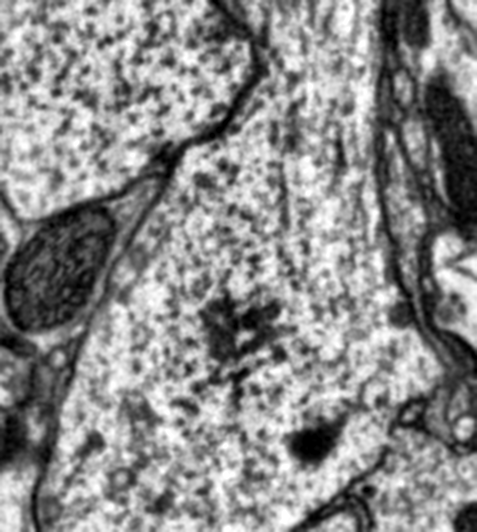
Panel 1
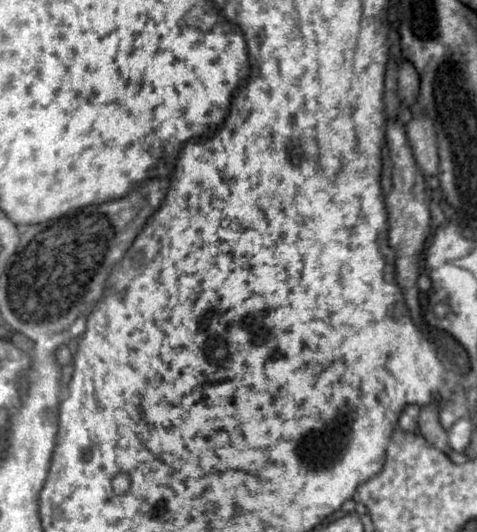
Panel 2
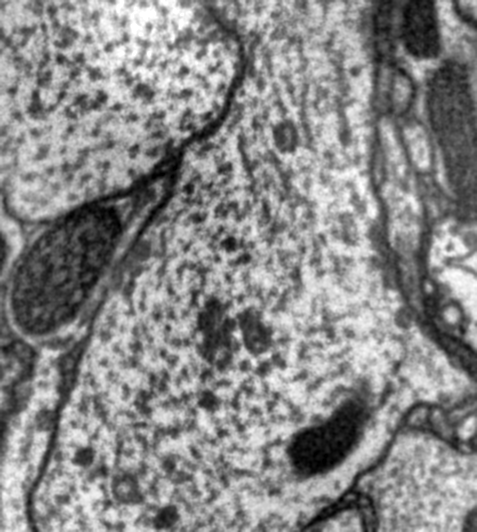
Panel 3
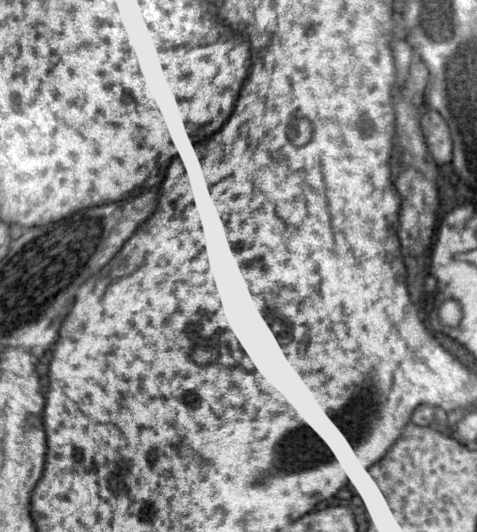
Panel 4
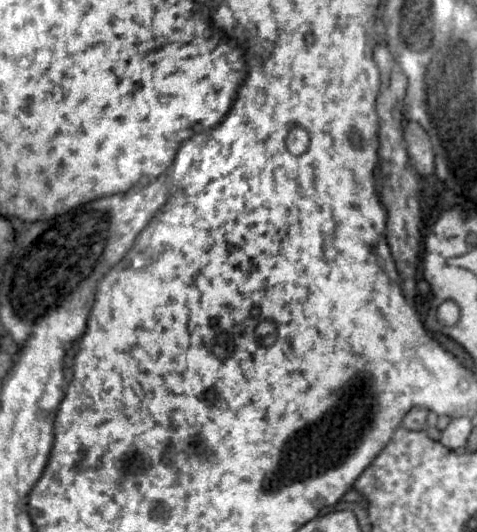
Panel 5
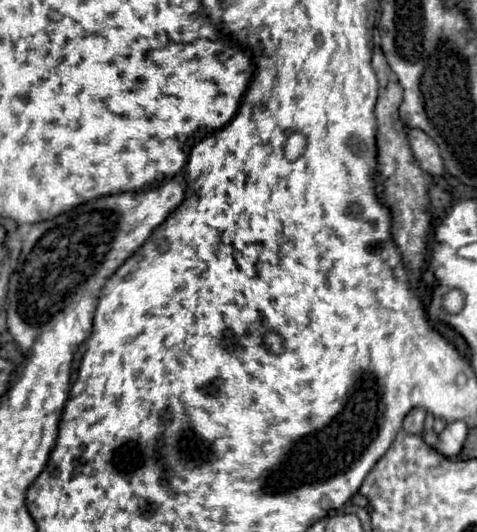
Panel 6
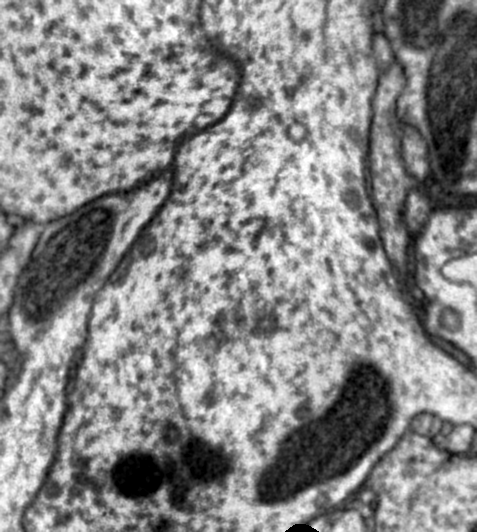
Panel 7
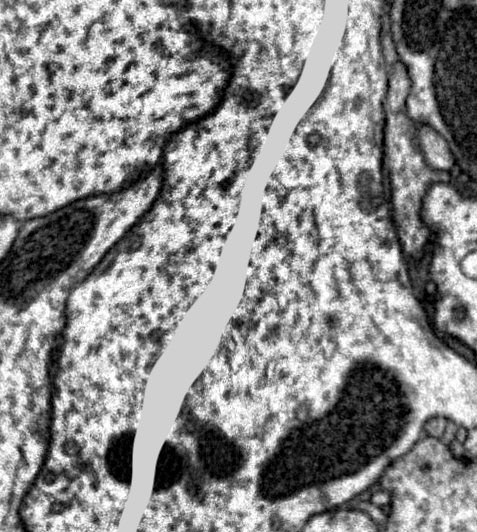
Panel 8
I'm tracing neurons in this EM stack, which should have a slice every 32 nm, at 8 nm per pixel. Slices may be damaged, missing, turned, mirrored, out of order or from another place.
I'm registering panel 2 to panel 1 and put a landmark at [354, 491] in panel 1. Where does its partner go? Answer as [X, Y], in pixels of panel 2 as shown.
[360, 497]

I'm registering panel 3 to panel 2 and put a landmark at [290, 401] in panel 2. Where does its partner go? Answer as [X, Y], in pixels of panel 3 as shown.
[287, 406]

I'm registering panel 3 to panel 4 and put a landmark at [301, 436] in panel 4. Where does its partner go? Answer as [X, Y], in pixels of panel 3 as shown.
[309, 439]

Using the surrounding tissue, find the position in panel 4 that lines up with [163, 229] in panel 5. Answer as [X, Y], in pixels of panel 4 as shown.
[149, 240]

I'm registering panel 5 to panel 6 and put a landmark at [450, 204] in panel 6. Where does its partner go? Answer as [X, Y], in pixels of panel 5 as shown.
[438, 209]

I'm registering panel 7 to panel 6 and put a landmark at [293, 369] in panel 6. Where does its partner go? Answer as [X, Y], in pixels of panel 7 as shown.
[286, 351]

